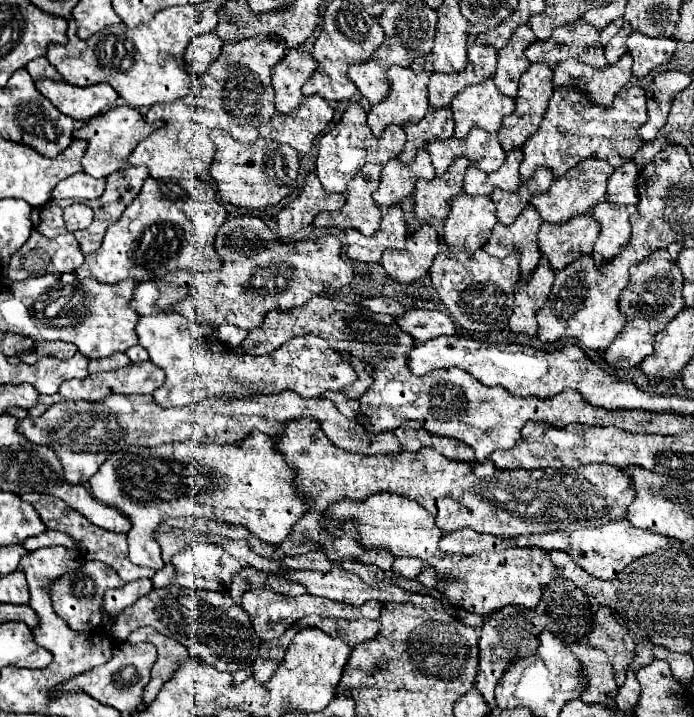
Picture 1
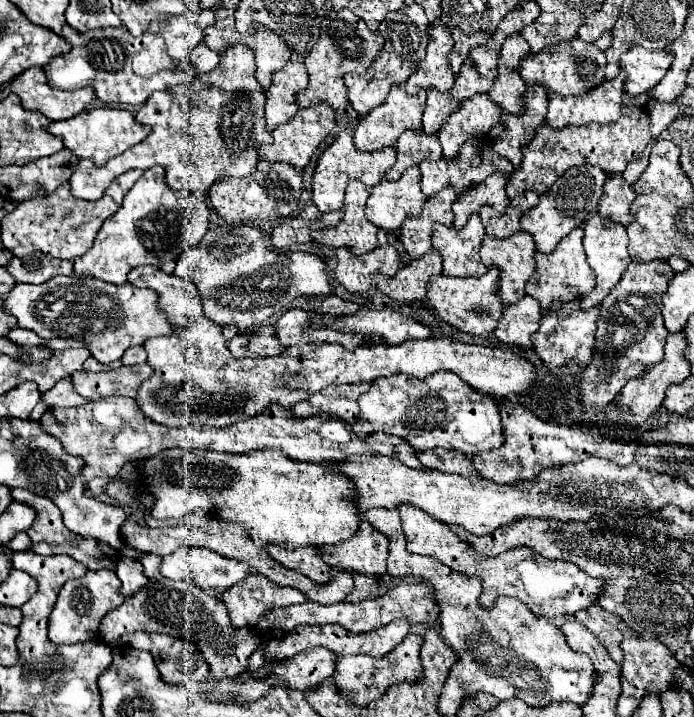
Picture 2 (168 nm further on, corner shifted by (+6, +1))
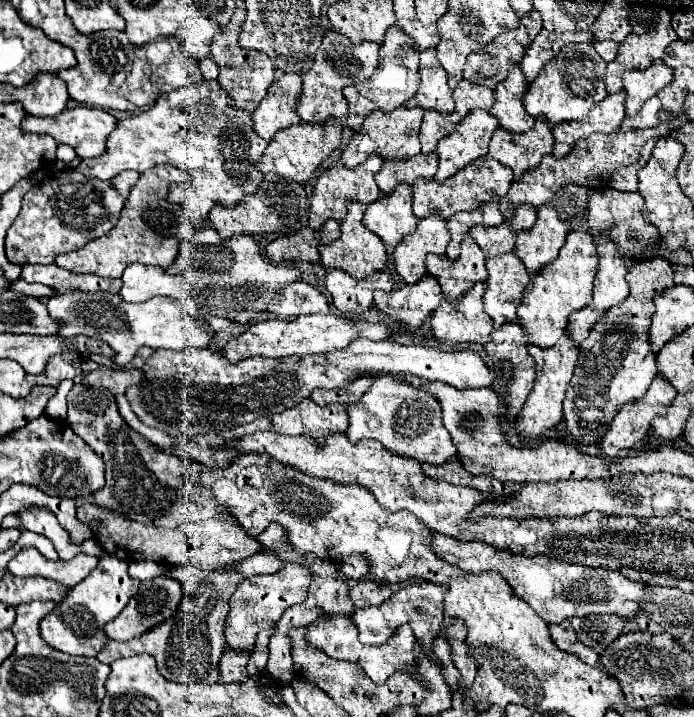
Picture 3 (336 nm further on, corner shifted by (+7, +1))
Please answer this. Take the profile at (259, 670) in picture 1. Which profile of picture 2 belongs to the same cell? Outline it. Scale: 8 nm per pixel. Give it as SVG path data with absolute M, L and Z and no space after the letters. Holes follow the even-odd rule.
M395 619L389 625L381 627L379 631L371 631L371 633L363 633L363 635L355 635L337 625L323 625L323 627L299 625L293 631L289 631L289 635L285 635L283 639L269 641L265 647L265 657L267 657L267 661L281 661L281 659L293 657L309 647L325 647L325 649L333 651L335 655L371 655L375 659L381 659L389 651L393 651L393 647L397 647L397 643L401 643L409 631L411 631L411 625L405 619Z

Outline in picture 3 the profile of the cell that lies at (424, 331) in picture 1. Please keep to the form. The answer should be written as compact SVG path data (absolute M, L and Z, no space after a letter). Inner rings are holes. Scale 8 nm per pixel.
M318 313L318 315L300 315L294 321L286 321L286 319L258 321L258 323L250 325L250 329L244 331L242 335L232 337L224 345L222 351L230 363L238 363L252 355L280 359L286 355L314 355L314 353L344 349L344 347L348 347L350 341L354 341L358 337L366 337L372 341L384 341L384 339L392 339L394 333L388 329L386 323L352 321L352 319L334 315L334 313L326 313L326 315Z

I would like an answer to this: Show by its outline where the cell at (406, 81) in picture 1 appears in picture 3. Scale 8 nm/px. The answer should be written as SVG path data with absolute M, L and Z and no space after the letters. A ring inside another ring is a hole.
M398 107L398 109L390 111L390 113L386 113L386 111L372 111L366 117L362 129L356 131L352 135L352 139L350 139L350 143L344 147L342 163L346 167L356 167L356 165L364 163L364 159L368 159L370 153L378 153L384 159L406 159L406 157L412 157L412 155L420 153L418 131L420 131L422 115L424 115L424 109L420 109L420 107L414 107L414 109Z

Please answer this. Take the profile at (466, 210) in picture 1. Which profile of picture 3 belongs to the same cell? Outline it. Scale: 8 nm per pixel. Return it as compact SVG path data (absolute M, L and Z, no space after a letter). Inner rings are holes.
M464 235L462 253L458 259L448 259L446 255L428 255L426 257L426 271L438 277L442 293L448 301L458 303L458 297L464 295L476 281L486 281L488 271L484 267L484 253L470 237Z

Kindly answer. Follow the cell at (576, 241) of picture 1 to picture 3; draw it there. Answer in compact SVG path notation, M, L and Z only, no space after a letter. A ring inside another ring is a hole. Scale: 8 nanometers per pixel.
M572 231L560 249L560 255L548 263L548 267L542 267L536 275L530 275L530 283L524 289L518 307L518 321L530 333L530 343L538 347L550 347L562 337L570 311L586 307L592 301L596 267L598 255L592 243L592 235L584 231Z

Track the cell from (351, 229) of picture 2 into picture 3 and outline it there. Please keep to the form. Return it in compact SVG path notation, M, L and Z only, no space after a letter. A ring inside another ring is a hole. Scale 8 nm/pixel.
M350 201L348 203L348 215L346 219L340 223L340 239L336 239L334 243L328 243L328 245L320 245L318 251L320 251L320 259L326 267L334 267L334 269L344 269L348 271L350 275L362 279L374 271L380 271L384 269L386 261L388 261L388 255L386 255L386 247L384 243L372 233L368 231L364 225L362 225L362 215L364 215L364 209L366 205L362 205L360 201Z

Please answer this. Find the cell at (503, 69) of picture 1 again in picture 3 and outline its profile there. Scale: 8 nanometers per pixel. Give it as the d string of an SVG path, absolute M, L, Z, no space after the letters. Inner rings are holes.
M512 63L508 77L494 89L494 105L490 113L498 117L500 125L512 133L524 133L534 125L532 115L528 115L522 105L524 87L526 81L524 73L520 71L520 63Z

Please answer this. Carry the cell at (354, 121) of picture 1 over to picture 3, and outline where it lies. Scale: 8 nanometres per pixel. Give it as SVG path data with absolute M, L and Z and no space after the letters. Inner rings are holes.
M370 155L362 165L348 169L344 165L334 165L326 171L322 171L322 175L318 177L314 191L312 191L312 199L310 199L310 215L308 215L308 225L312 229L320 229L322 223L330 217L334 217L336 221L342 221L346 215L346 203L348 201L360 201L360 203L372 203L380 197L380 189L376 187L376 173L382 169L384 159L380 159L380 155Z

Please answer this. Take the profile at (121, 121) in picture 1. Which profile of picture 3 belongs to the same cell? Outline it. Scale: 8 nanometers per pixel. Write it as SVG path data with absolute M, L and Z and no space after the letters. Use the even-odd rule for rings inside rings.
M74 107L74 109L62 111L58 117L32 117L32 115L28 115L24 121L24 131L52 135L58 143L70 145L78 153L78 157L88 159L88 157L100 157L106 153L106 141L108 141L110 133L116 129L116 125L118 125L118 119L104 109Z

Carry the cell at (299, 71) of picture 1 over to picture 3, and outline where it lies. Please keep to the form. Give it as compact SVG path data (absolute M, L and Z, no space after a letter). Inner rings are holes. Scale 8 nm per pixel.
M294 73L280 75L268 89L268 95L260 101L260 107L256 107L256 111L252 113L254 131L262 139L270 141L276 131L300 123L300 117L296 113L300 97L302 97L302 75Z

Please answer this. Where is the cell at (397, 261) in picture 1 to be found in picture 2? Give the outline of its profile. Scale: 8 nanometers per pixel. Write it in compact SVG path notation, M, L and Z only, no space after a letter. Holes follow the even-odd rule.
M431 249L427 255L423 255L423 259L415 259L403 265L393 279L377 275L377 289L383 295L391 297L393 301L411 305L427 295L431 275L439 273L441 273L441 255Z

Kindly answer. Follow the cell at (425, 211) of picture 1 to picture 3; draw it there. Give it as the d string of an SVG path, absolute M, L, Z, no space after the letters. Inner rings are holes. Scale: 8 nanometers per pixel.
M436 211L424 217L412 235L406 235L392 253L396 273L406 283L416 283L426 273L426 255L428 253L446 253L446 245L450 241L448 221L442 219Z

